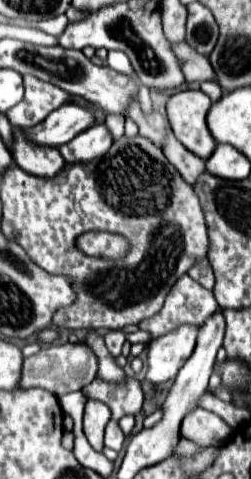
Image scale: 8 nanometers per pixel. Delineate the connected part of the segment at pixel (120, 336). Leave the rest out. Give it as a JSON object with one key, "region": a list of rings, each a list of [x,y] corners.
{"region":[[[110,330],[110,332],[106,332],[104,340],[106,340],[106,346],[108,346],[110,354],[112,354],[112,356],[120,356],[122,344],[124,344],[124,340],[126,340],[124,332],[122,330]]]}

